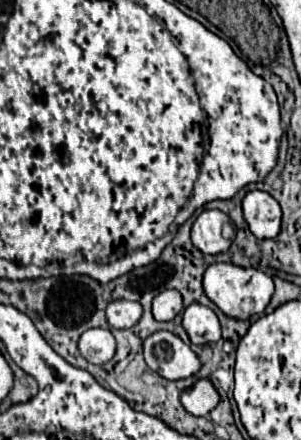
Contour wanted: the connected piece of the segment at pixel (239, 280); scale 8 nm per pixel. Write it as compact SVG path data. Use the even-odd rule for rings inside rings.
M215 263L205 271L203 287L207 297L231 319L249 319L251 315L259 315L271 301L273 295L273 279L259 269L243 269L233 263ZM251 299L251 309L245 309L245 301Z

